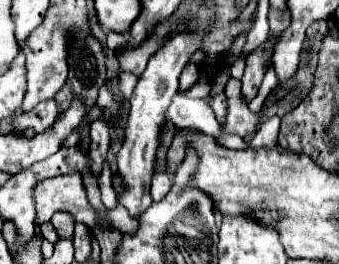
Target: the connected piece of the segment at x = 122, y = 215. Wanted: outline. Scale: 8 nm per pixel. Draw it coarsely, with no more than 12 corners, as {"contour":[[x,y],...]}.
{"contour":[[122,205],[108,211],[108,217],[122,233],[134,233],[138,221]]}

